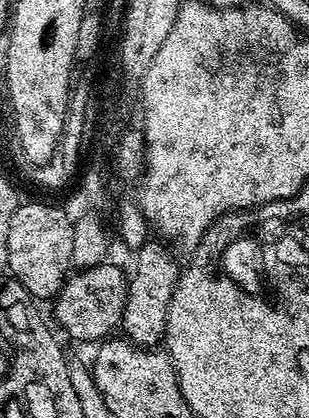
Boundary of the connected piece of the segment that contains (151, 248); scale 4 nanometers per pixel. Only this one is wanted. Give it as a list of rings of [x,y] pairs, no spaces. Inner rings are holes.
[[[150,239],[136,250],[137,266],[134,267],[133,273],[131,269],[131,276],[128,278],[129,294],[120,324],[124,336],[135,345],[157,347],[162,344],[167,327],[167,311],[171,307],[173,289],[177,286],[179,276],[179,265],[173,262],[172,251],[174,252],[161,239]]]

